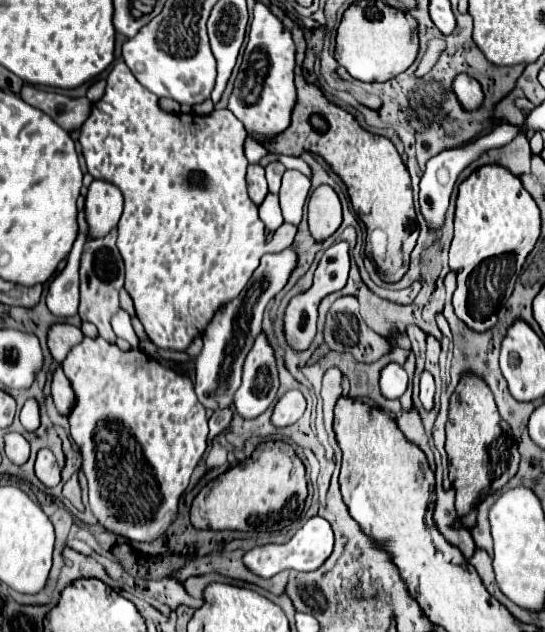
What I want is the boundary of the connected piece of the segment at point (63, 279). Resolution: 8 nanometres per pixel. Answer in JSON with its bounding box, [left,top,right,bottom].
[46,210,89,318]

